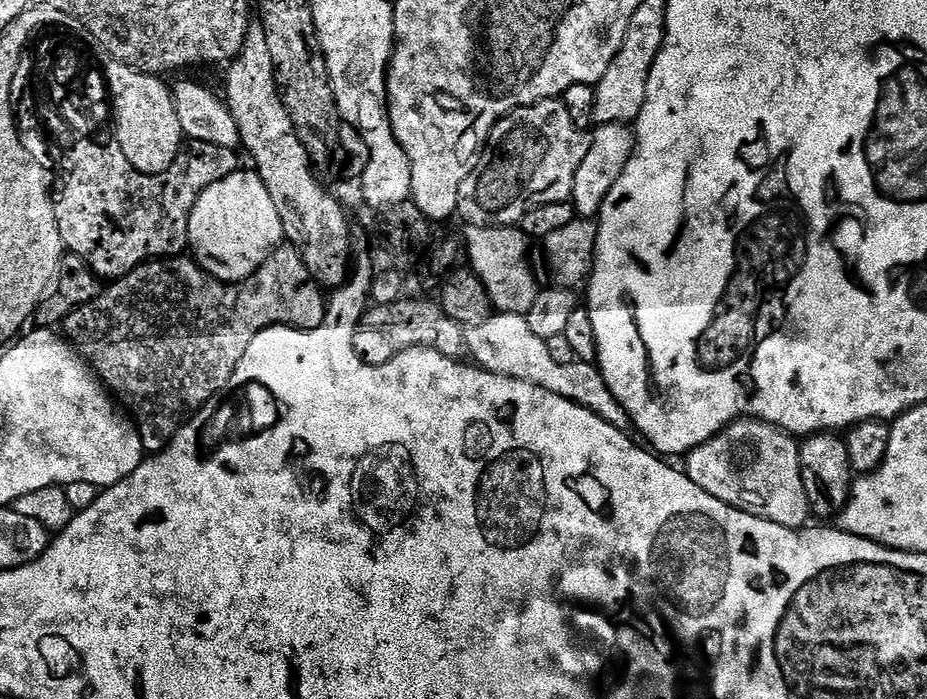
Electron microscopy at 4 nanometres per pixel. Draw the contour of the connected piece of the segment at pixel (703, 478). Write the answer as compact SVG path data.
M741 418L711 436L686 457L686 471L694 486L714 494L738 510L778 526L803 529L810 520L808 495L804 489L804 470L800 466L797 437L783 432L765 420Z

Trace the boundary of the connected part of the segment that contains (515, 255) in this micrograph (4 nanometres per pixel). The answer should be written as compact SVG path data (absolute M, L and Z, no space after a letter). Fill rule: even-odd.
M468 226L463 229L462 239L466 249L466 260L477 278L486 286L496 312L518 312L527 314L538 291L532 264L528 261L529 237L516 226L499 228L478 228Z

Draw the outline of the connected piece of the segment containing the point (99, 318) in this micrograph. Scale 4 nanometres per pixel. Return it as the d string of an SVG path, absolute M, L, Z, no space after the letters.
M291 246L275 248L266 258L263 266L250 278L241 280L239 284L225 284L223 280L215 280L210 273L204 271L196 263L195 259L189 258L184 254L171 258L149 260L146 264L139 264L130 274L113 279L109 284L112 285L109 288L107 285L99 296L96 296L90 302L86 302L80 308L76 308L64 319L62 332L68 343L87 360L88 367L99 376L100 383L130 413L131 419L139 427L140 441L145 453L148 454L161 452L175 438L176 431L180 428L181 424L185 423L186 417L189 414L199 412L200 407L207 400L215 400L227 388L230 378L238 366L238 362L242 362L242 354L246 354L246 350L250 347L250 342L254 342L254 338L258 333L267 328L279 327L298 332L309 332L318 326L322 326L322 322L328 313L325 289L316 283L316 279L312 277L310 270L306 266L306 262L302 262L299 250Z

